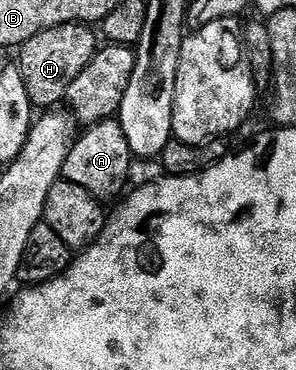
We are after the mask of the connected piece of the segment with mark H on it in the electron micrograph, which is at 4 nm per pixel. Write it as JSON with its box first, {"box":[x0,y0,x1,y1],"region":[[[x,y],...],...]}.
{"box":[18,22,98,108],"region":[[[71,22],[55,26],[46,32],[38,32],[38,36],[19,47],[18,67],[33,107],[56,108],[60,106],[59,102],[63,103],[67,99],[70,84],[78,80],[86,64],[90,64],[90,60],[96,55],[96,38],[98,39],[97,31],[91,25]]]}

